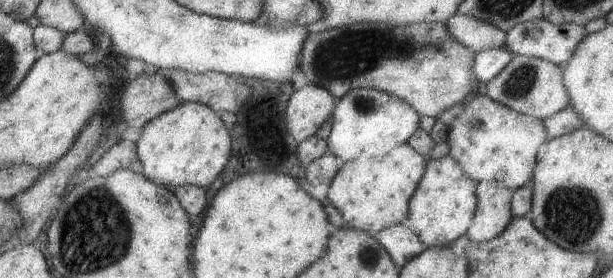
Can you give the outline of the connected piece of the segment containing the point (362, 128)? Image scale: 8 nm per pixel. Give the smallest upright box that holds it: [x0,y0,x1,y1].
[327,89,420,161]

